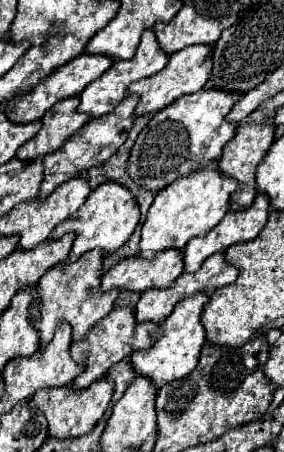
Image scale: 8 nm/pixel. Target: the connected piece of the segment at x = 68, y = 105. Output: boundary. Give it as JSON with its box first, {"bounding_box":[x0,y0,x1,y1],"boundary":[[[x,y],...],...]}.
{"bounding_box":[16,97,90,161],"boundary":[[[68,97],[66,101],[52,105],[50,113],[42,117],[42,129],[22,149],[18,149],[16,157],[22,161],[32,161],[40,155],[54,153],[88,119],[90,117],[86,117],[86,113],[78,113],[78,97]]]}

